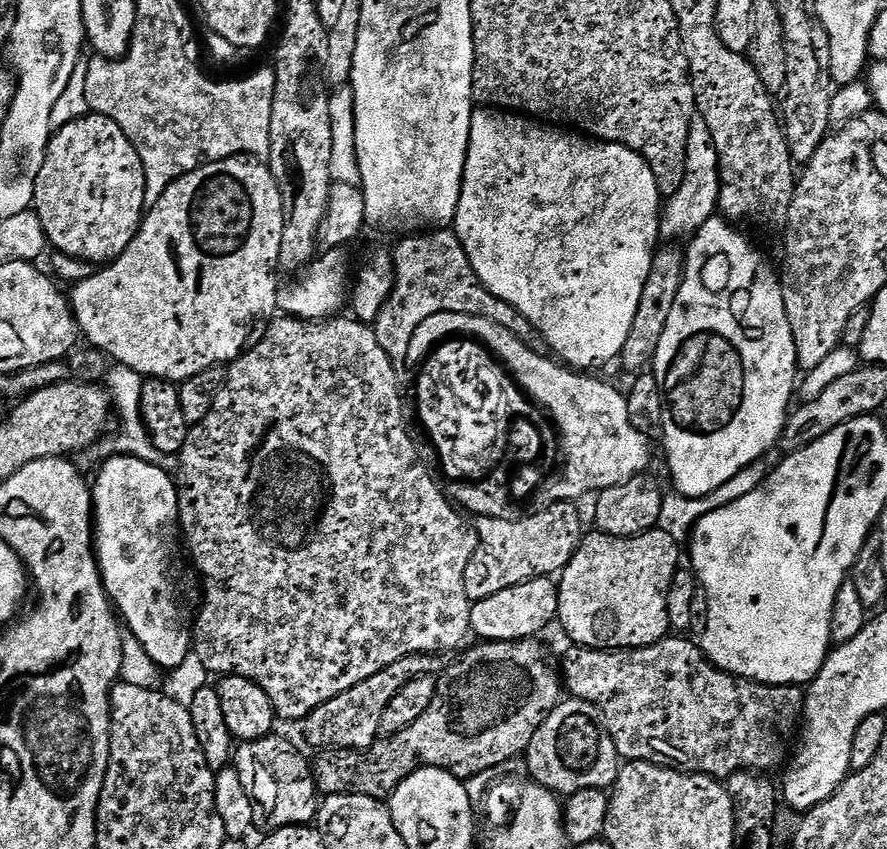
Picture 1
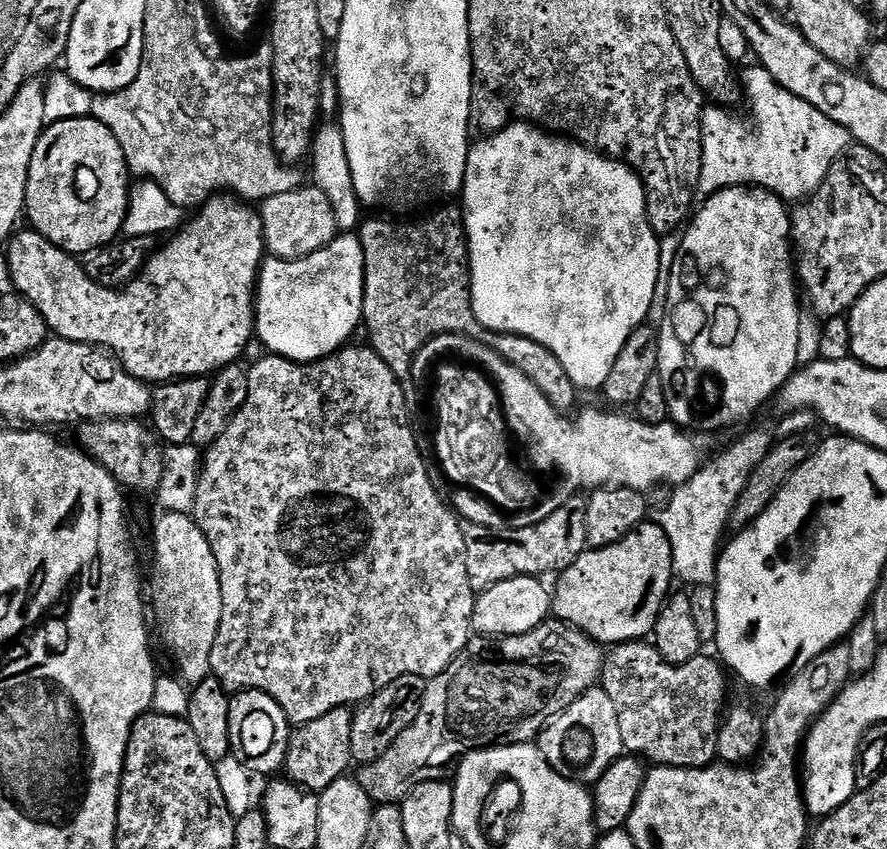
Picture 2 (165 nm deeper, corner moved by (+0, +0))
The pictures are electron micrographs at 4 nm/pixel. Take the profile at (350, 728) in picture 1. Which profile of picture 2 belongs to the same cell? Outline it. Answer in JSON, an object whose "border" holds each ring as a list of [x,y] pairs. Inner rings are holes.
{"border":[[[335,708],[330,714],[322,714],[322,718],[314,718],[314,722],[299,725],[288,737],[287,779],[308,792],[321,794],[336,779],[343,777],[347,768],[354,764],[350,746],[353,719],[348,708]]]}

